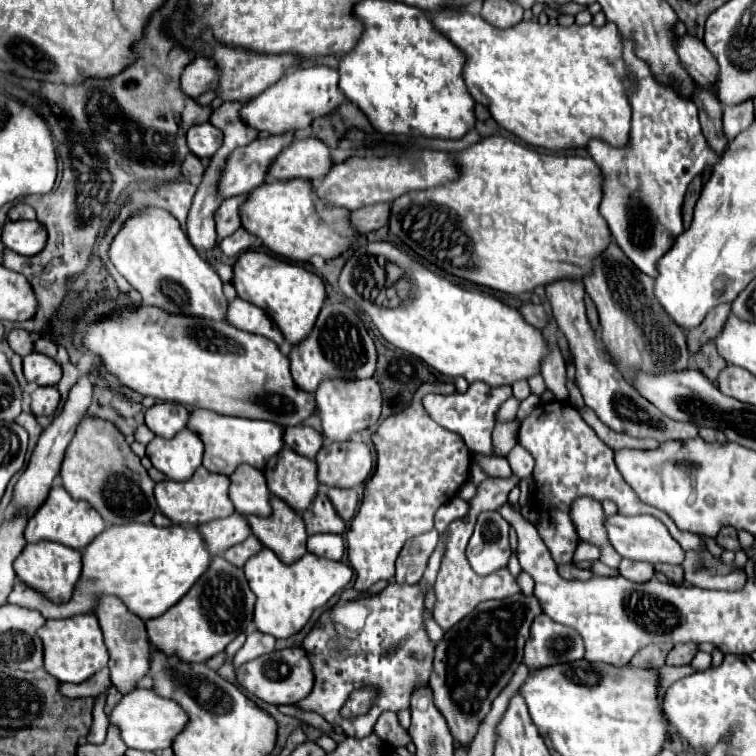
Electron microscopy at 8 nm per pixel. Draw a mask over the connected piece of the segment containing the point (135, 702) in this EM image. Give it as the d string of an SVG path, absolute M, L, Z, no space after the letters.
M135 690L121 698L121 702L111 712L109 722L119 726L121 738L127 744L127 748L161 750L161 748L169 748L175 736L183 732L187 724L187 716L185 716L185 710L175 700L157 696L157 692L151 692L151 690Z

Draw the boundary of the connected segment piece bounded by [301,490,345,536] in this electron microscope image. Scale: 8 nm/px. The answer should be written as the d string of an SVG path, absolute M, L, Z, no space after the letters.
M321 490L317 492L313 504L301 514L305 520L307 534L321 534L321 532L331 532L331 534L343 534L345 532L345 522L339 518L335 512L333 504L329 502L327 494Z

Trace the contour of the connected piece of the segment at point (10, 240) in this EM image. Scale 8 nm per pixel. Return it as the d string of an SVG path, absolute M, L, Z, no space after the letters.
M19 220L19 222L7 222L3 226L3 244L23 256L33 256L45 248L47 232L45 226L37 220Z

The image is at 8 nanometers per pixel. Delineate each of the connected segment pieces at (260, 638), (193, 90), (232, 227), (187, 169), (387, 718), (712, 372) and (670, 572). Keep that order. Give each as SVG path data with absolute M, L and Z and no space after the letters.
M255 630L255 632L247 634L247 642L243 644L243 648L233 658L233 666L241 666L241 664L245 664L257 656L269 654L269 652L273 652L273 648L275 648L275 638Z
M199 56L183 72L181 88L191 98L197 98L207 90L215 90L217 86L217 68L213 68L211 58Z
M233 196L233 198L225 200L223 206L217 210L215 222L217 222L217 236L219 236L219 238L231 236L231 234L241 226L239 208L241 208L241 204L243 204L245 200L247 200L247 196Z
M189 154L187 158L185 158L185 162L183 162L183 166L181 166L181 172L183 172L183 178L193 178L193 176L203 176L203 172L205 172L205 168L203 168L203 164L201 164L201 160L197 158L197 156L193 156L193 154Z
M383 712L375 724L375 732L393 748L409 744L409 732L407 728L401 728L395 712Z
M709 340L709 344L703 344L695 352L693 358L695 358L697 370L705 372L705 376L709 376L709 382L713 382L713 386L717 386L717 376L719 376L721 368L727 366L727 362L719 356L719 352L715 348L715 340Z
M657 564L655 566L657 572L663 572L673 584L683 584L683 568L681 566L671 566L671 564Z

